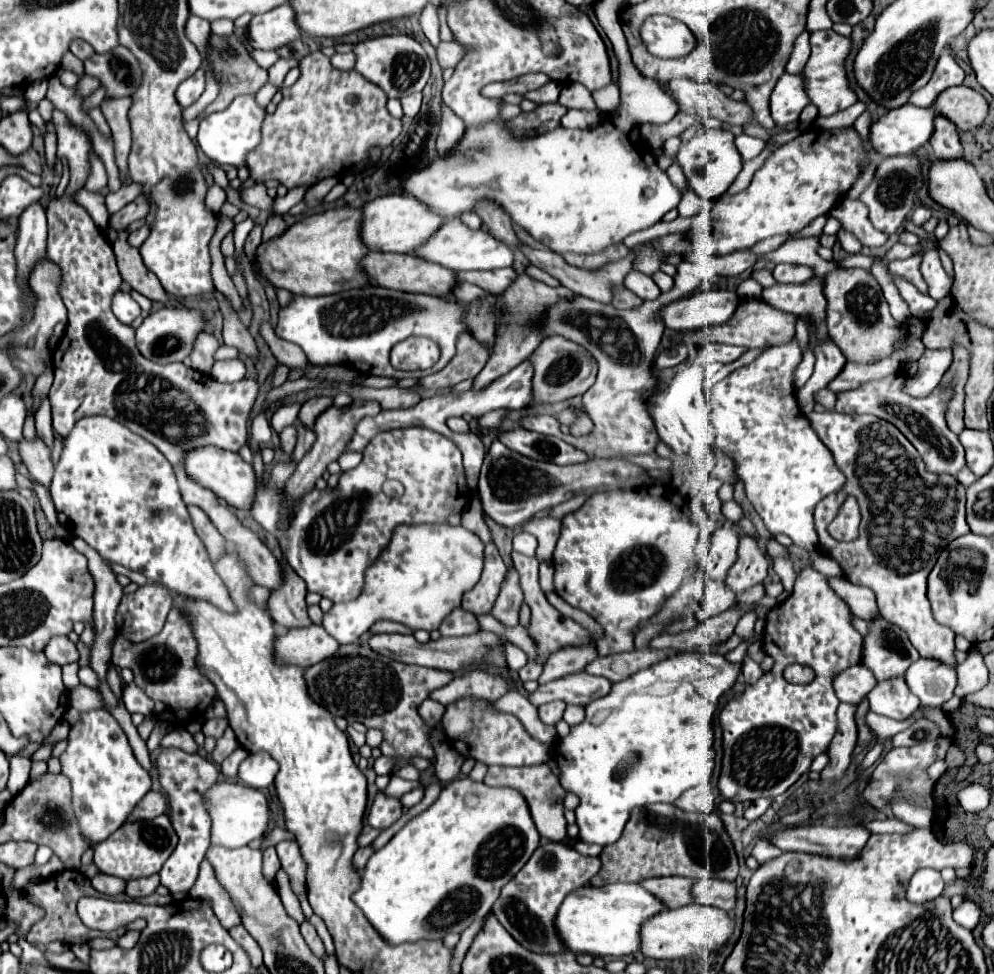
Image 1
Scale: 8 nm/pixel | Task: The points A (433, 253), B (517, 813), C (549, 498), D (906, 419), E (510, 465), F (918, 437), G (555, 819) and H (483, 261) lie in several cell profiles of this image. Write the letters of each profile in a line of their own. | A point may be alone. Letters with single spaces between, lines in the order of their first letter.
A H
B
C E
D F
G

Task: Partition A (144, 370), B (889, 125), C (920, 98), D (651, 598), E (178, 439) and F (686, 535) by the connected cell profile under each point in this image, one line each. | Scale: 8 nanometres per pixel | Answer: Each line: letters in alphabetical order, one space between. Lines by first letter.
A E
B
C
D F

